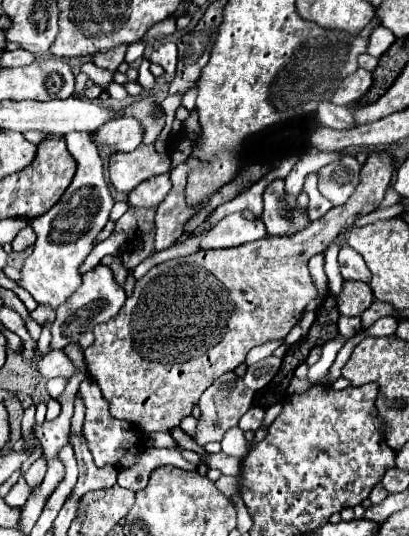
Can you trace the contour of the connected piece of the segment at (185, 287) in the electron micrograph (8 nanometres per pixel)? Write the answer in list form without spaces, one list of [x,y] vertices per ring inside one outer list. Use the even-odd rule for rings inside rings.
[[[370,155],[368,161],[364,163],[362,167],[362,179],[354,191],[354,195],[350,197],[348,203],[340,205],[340,207],[332,207],[322,219],[314,219],[308,223],[308,227],[292,237],[264,237],[264,239],[258,239],[254,243],[244,243],[240,247],[230,247],[230,249],[210,249],[210,251],[198,251],[194,255],[188,255],[188,257],[182,257],[182,259],[172,259],[172,261],[164,261],[156,267],[152,267],[142,279],[136,281],[136,287],[134,287],[134,293],[126,299],[126,305],[122,309],[122,313],[112,319],[110,323],[102,323],[98,327],[94,327],[94,345],[88,347],[84,351],[86,355],[86,361],[88,361],[88,369],[90,369],[90,375],[92,379],[100,385],[102,389],[102,395],[104,399],[110,403],[110,413],[116,417],[116,419],[126,419],[130,423],[134,423],[136,427],[144,429],[144,431],[168,431],[172,427],[178,427],[180,425],[180,419],[190,415],[192,413],[192,407],[198,403],[200,395],[218,379],[222,377],[224,373],[228,371],[234,371],[240,363],[244,363],[248,351],[252,347],[258,347],[266,341],[272,341],[272,339],[280,339],[280,337],[286,337],[290,333],[290,329],[300,321],[302,313],[304,313],[304,307],[316,299],[316,287],[310,279],[310,273],[308,273],[308,261],[312,255],[316,253],[322,253],[326,249],[326,245],[330,245],[338,233],[342,231],[342,227],[346,225],[352,225],[358,217],[362,215],[368,215],[372,211],[378,209],[378,205],[382,203],[384,199],[384,193],[390,185],[390,177],[392,177],[392,161],[386,157],[386,155]]]

